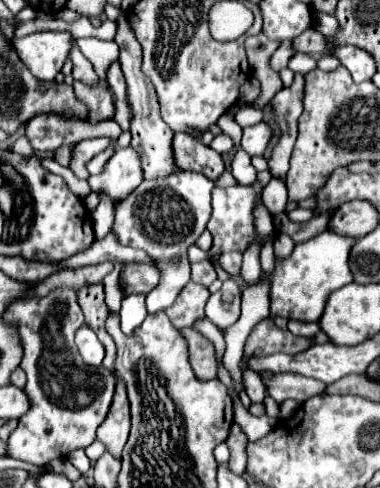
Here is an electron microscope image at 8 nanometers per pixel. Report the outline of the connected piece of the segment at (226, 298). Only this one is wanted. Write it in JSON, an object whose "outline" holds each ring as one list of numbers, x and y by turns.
{"outline":[[227,278,223,282,223,288,209,298,205,306,205,316,217,328,227,328,239,320,239,304,241,304,241,290,233,278]]}

